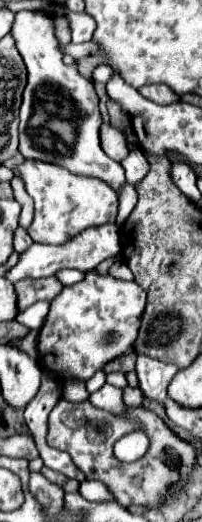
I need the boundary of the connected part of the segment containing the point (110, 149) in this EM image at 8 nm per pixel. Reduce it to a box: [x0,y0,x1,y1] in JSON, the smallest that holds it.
[101,127,129,161]

